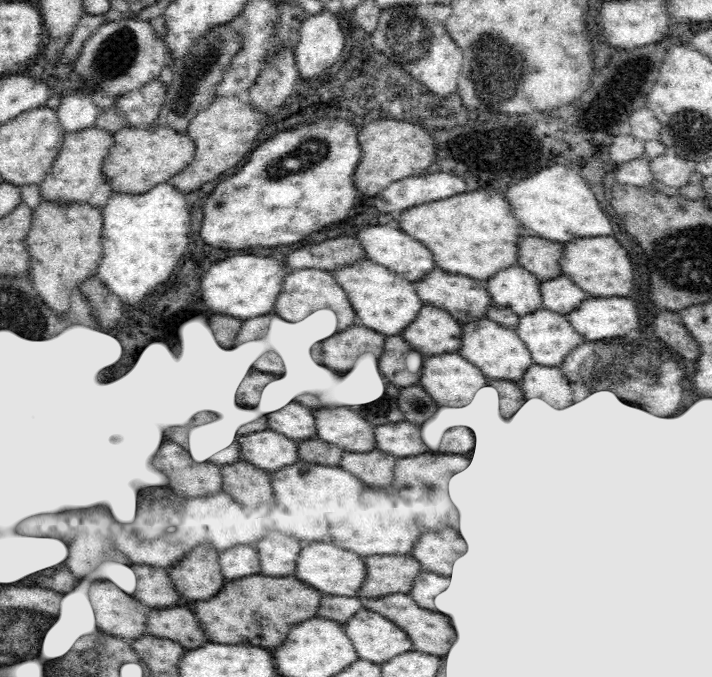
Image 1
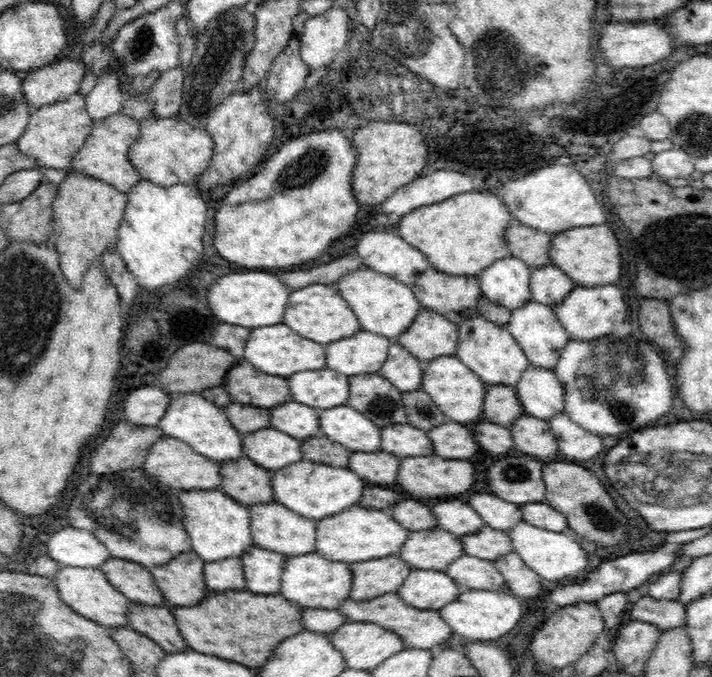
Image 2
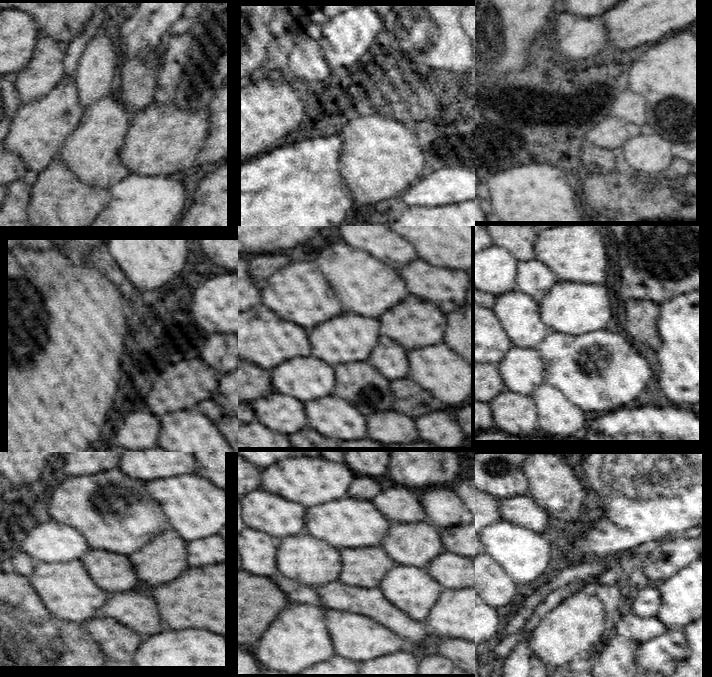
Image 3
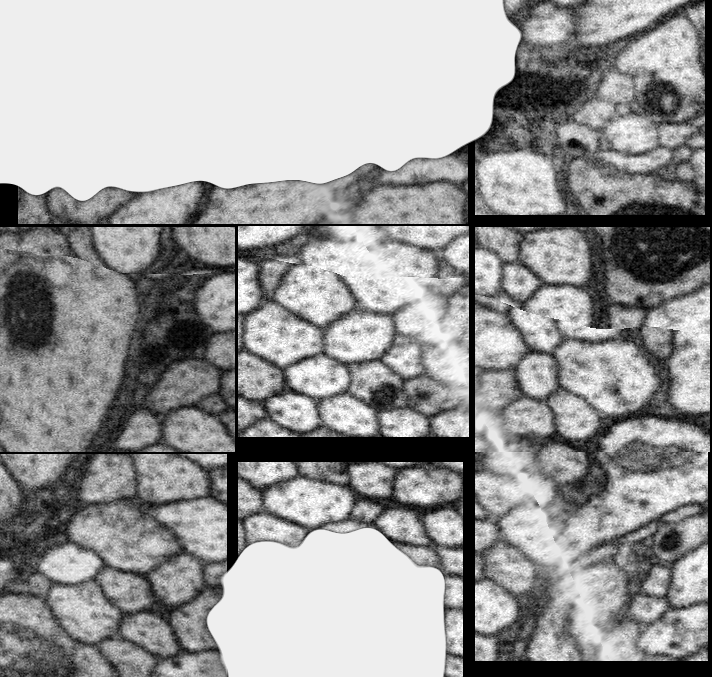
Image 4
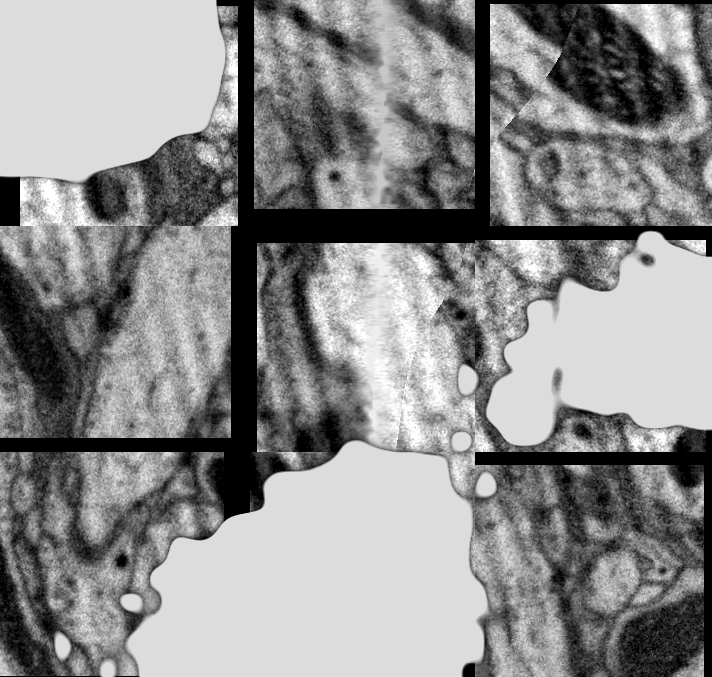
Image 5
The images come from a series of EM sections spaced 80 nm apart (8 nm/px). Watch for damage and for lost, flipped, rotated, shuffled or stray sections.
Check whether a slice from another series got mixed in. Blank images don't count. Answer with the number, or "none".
5

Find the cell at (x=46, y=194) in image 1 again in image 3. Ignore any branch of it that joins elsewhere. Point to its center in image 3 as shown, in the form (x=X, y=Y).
(x=94, y=151)

